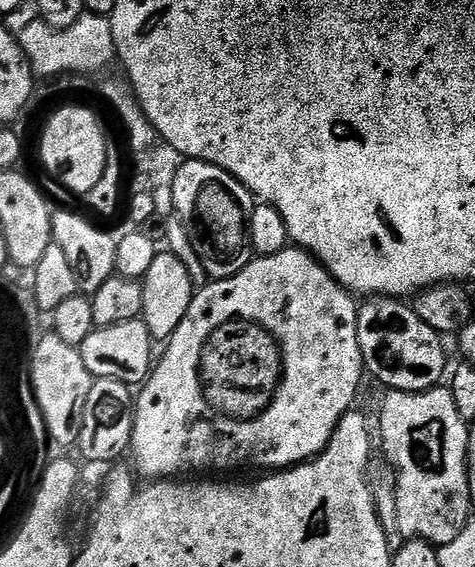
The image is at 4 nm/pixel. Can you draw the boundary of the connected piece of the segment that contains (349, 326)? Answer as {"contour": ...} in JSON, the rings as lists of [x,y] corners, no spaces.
{"contour":[[[288,248],[277,252],[276,254],[264,254],[262,256],[252,257],[251,262],[241,272],[237,272],[231,278],[216,278],[208,281],[206,286],[200,286],[195,291],[195,299],[189,304],[189,312],[185,312],[185,320],[181,320],[181,324],[177,324],[175,331],[171,333],[167,346],[163,350],[163,355],[158,355],[157,361],[154,363],[151,375],[147,381],[142,383],[141,389],[138,391],[135,398],[135,427],[133,428],[133,436],[131,437],[131,449],[129,451],[130,457],[135,457],[134,469],[138,471],[144,479],[147,480],[171,480],[176,476],[187,476],[190,470],[239,470],[242,466],[267,466],[263,468],[290,468],[298,463],[305,462],[309,458],[314,458],[316,454],[323,453],[330,442],[333,432],[337,428],[339,421],[349,413],[351,406],[355,402],[355,397],[359,394],[359,385],[365,379],[365,367],[363,364],[363,357],[361,356],[361,348],[357,340],[357,320],[359,319],[359,306],[356,299],[353,297],[351,291],[345,289],[343,285],[333,275],[330,274],[320,264],[319,261],[312,254],[307,253],[302,248]]]}

